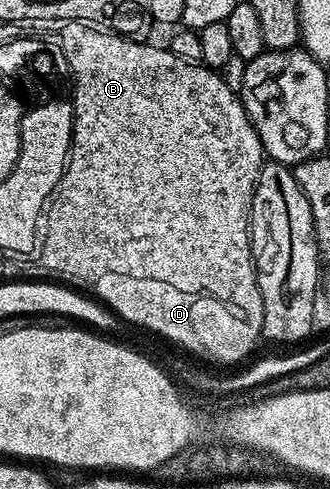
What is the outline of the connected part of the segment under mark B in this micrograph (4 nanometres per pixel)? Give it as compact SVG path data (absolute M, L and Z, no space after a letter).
M81 26L61 30L61 41L56 45L63 48L63 61L71 64L73 72L73 140L65 170L43 211L43 237L39 242L39 252L51 267L52 277L60 280L64 274L69 274L69 284L77 278L101 278L105 270L125 270L125 274L149 274L149 278L165 278L165 282L173 282L173 286L181 286L181 290L193 290L193 294L209 294L209 298L213 298L213 310L221 314L221 306L225 306L225 314L217 318L221 326L201 330L201 338L209 338L209 350L217 354L217 364L241 362L259 343L259 328L263 324L263 300L257 292L257 268L251 261L251 211L253 190L263 165L261 141L238 91L227 88L224 77L218 71L204 64L176 58L167 48L161 47L160 50L157 46L144 46L141 42L133 41L137 40L116 32L112 38L101 38L101 32L89 34L89 30L81 30Z

